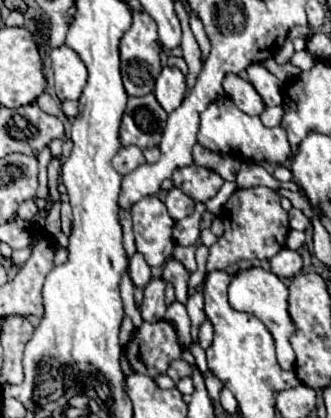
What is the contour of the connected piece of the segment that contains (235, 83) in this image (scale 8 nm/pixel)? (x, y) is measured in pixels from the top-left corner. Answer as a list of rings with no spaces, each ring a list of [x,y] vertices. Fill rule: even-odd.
[[[227,75],[223,81],[223,89],[243,113],[247,113],[247,115],[263,113],[265,103],[249,81],[243,81],[239,75]]]

